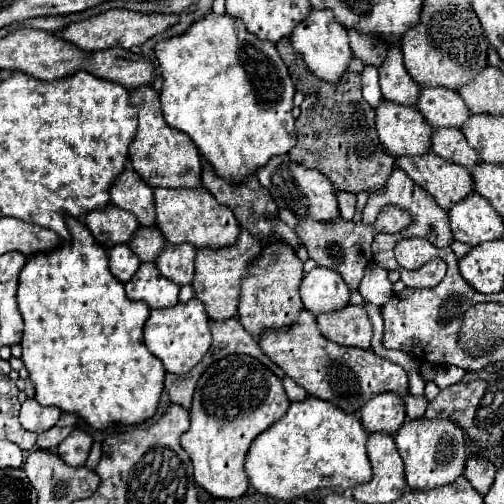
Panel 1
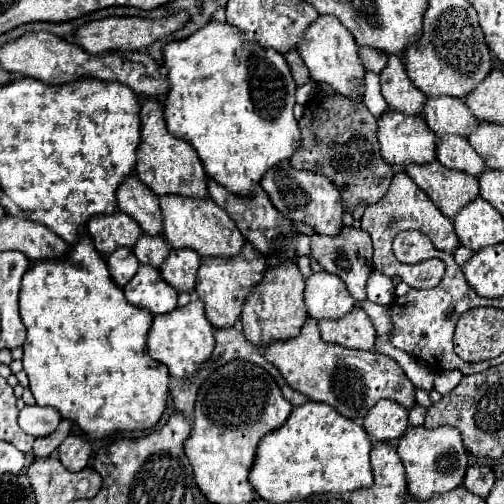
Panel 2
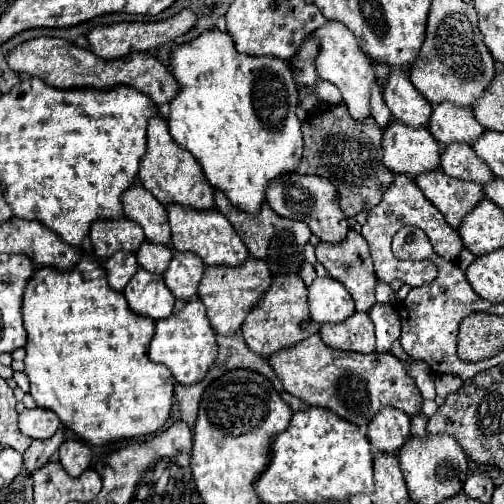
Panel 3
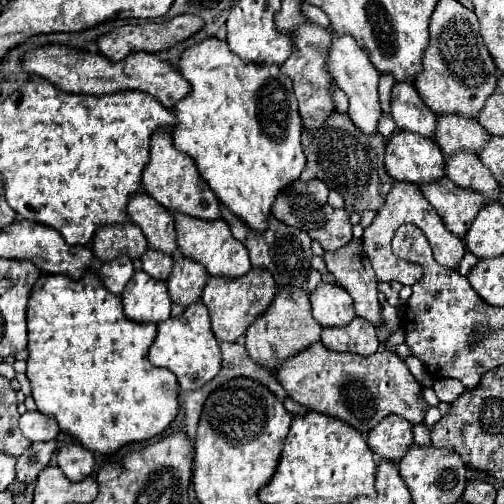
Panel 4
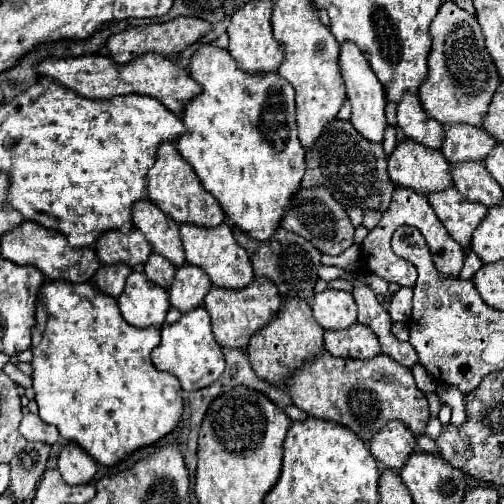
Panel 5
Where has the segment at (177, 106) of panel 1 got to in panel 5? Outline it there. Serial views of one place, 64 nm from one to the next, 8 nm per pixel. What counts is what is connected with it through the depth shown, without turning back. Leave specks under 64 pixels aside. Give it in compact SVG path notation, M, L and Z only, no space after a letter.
M202 44L190 58L188 74L202 86L200 96L194 96L182 112L186 132L178 136L176 148L190 162L202 186L212 192L234 226L250 234L254 240L268 240L280 224L280 216L290 204L292 192L300 188L304 176L304 148L298 140L294 88L278 72L248 74L242 72L226 52L216 44Z

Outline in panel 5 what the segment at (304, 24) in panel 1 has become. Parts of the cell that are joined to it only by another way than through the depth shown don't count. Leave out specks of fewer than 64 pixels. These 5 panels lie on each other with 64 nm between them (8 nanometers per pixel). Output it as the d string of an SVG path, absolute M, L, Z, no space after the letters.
M342 42L340 44L340 54L338 54L338 64L340 64L340 74L346 86L346 96L352 104L352 118L350 122L354 128L368 140L372 142L382 142L384 140L384 128L386 128L386 116L384 116L384 96L382 96L382 84L376 80L376 74L372 72L370 64L366 62L364 54L356 44L352 42Z

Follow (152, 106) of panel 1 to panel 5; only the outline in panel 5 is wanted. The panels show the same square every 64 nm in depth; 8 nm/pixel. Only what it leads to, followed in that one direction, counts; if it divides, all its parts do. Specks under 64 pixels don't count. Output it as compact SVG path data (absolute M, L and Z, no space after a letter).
M164 142L158 148L156 162L148 170L148 186L146 186L148 198L172 220L190 222L198 226L218 226L224 222L224 210L216 202L216 198L204 190L202 182L194 174L192 166L186 162L186 158L176 150L172 142Z

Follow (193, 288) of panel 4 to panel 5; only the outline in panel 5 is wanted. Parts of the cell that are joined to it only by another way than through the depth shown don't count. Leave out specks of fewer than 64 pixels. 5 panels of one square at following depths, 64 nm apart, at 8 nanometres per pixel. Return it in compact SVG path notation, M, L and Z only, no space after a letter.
M186 262L176 268L174 280L168 288L170 304L174 308L180 308L182 312L198 308L204 304L204 296L210 286L212 282L208 274L200 266L192 266Z

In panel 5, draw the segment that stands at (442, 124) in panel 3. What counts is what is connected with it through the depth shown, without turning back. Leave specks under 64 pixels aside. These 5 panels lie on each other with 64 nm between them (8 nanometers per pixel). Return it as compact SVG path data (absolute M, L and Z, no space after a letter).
M444 124L444 142L440 150L448 162L482 162L494 144L496 140L484 128L476 128L470 124Z

